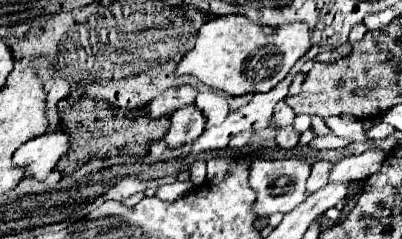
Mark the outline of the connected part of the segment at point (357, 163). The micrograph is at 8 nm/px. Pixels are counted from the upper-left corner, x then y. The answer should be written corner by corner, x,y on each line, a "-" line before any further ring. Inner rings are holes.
365,151
355,157
345,157
329,171
329,181
363,181
373,175
385,161
385,151

